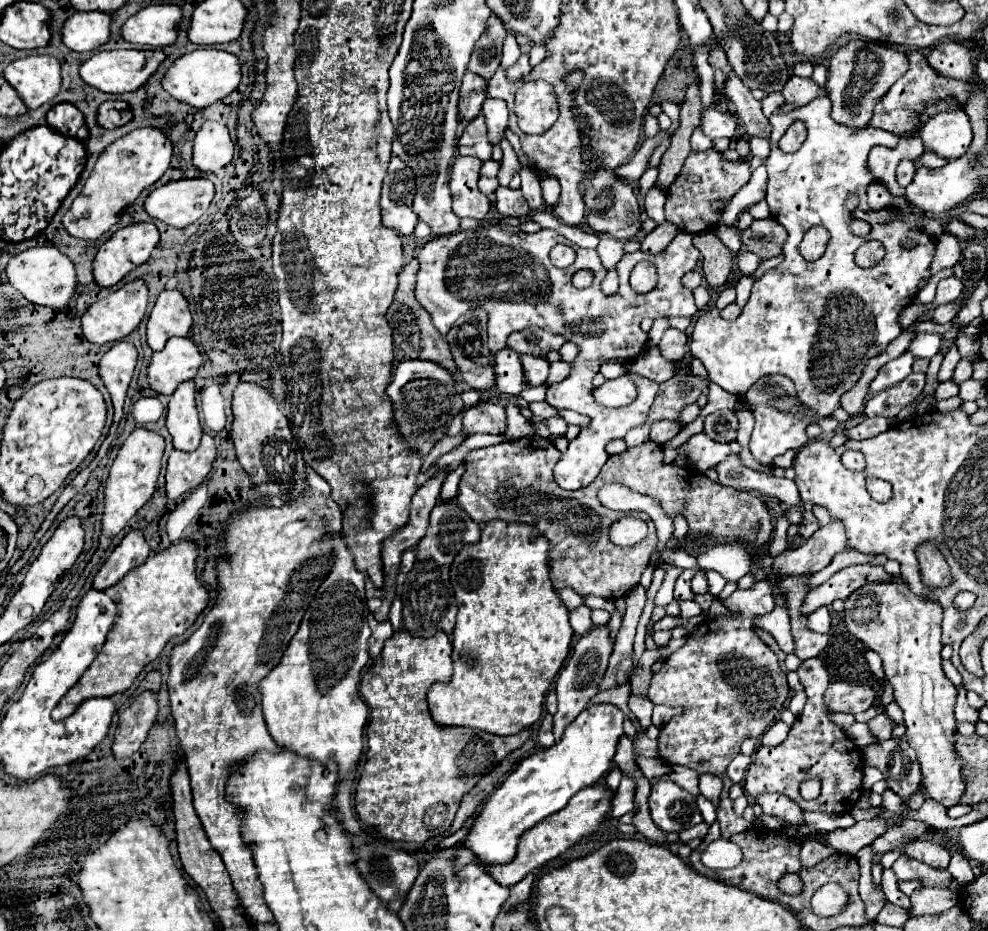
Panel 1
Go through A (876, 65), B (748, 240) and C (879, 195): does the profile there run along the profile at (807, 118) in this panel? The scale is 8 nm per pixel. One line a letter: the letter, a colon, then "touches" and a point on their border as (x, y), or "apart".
A: touches (841, 123)
B: touches (786, 231)
C: touches (867, 198)

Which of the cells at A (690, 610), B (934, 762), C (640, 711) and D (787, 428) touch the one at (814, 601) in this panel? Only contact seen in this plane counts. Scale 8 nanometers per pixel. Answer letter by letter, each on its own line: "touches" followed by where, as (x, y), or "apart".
A: apart
B: touches (868, 584)
C: apart
D: apart

